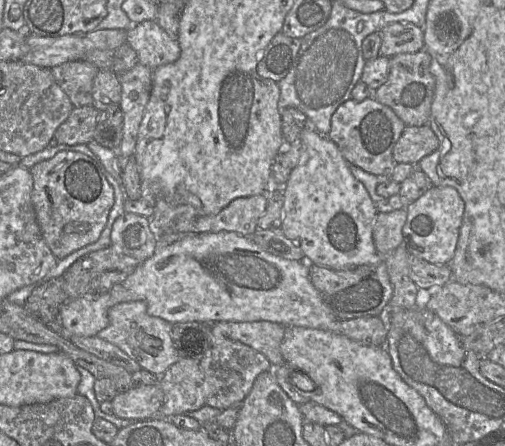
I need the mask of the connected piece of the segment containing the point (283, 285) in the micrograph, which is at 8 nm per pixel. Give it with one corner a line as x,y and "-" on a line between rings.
220,231
212,233
192,233
181,235
180,238
170,244
159,244
155,253
144,262
140,263
134,272
125,280
114,285
109,291
97,295
88,295
77,299
68,299
61,307
58,315
58,323
61,329
65,332
65,336
80,336
91,337
96,336
98,332
106,328
109,324
108,311
109,309
122,302
144,301
147,305
147,313
150,316
160,317
172,325
180,322
201,322
212,324
215,322
254,322
254,321
269,321
283,325
284,327
304,327
311,329
320,329
339,333
341,320
336,317
334,312
324,303
320,293
313,286
310,276
310,265
307,262
299,262
295,260
287,260
275,255
272,255
260,246
254,243
251,237
244,237
235,232

